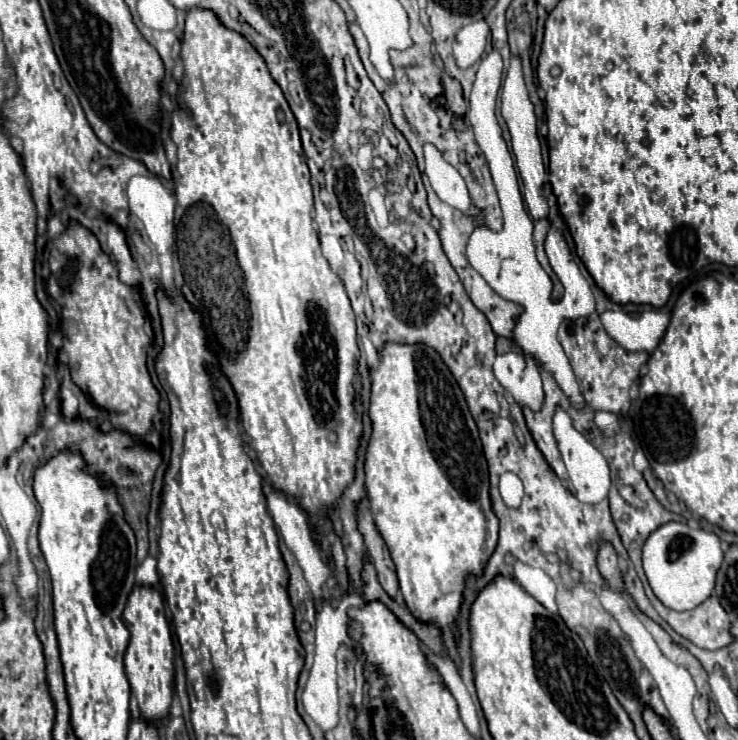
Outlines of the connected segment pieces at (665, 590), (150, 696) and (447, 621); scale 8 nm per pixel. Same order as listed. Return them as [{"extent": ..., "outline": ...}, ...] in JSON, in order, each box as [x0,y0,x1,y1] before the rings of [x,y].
[{"extent":[642,521,722,611],"outline":[[[670,521],[646,539],[642,563],[654,595],[674,611],[690,611],[698,607],[698,603],[706,601],[714,589],[716,573],[722,563],[720,539],[716,533]]]},{"extent":[122,585,174,721],"outline":[[[134,585],[128,595],[126,607],[122,611],[122,623],[130,631],[130,643],[124,655],[126,675],[132,687],[132,693],[138,699],[142,717],[156,721],[170,713],[172,703],[172,679],[174,679],[174,647],[170,627],[164,615],[164,597],[156,587]]]},{"extent":[364,341,498,633],"outline":[[[386,341],[382,349],[378,351],[378,365],[370,369],[370,421],[372,421],[372,435],[366,447],[366,461],[364,461],[364,473],[366,473],[366,493],[370,501],[370,509],[374,515],[374,523],[392,555],[392,561],[396,565],[398,581],[400,581],[400,591],[402,597],[408,605],[408,609],[422,621],[432,621],[436,627],[448,627],[452,633],[456,633],[456,615],[460,611],[462,603],[462,589],[464,589],[464,579],[470,573],[482,573],[488,557],[492,555],[496,541],[498,541],[498,519],[492,511],[492,503],[488,497],[488,465],[482,453],[482,443],[478,437],[476,423],[468,411],[468,405],[464,401],[464,395],[454,383],[454,377],[442,357],[432,349],[426,347],[424,343],[414,343],[414,345],[402,345],[402,343],[390,343]]]}]

